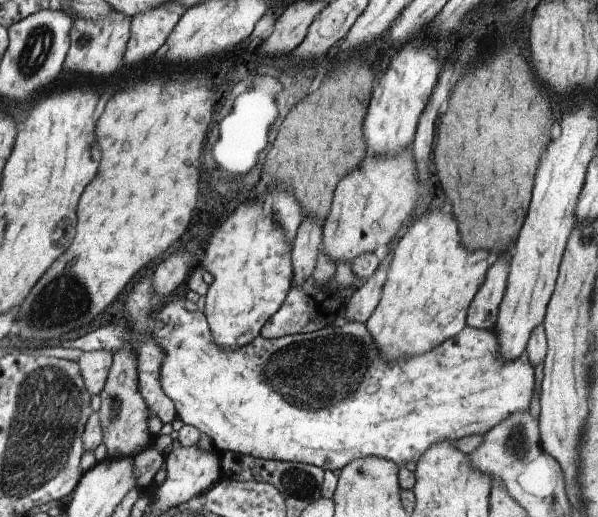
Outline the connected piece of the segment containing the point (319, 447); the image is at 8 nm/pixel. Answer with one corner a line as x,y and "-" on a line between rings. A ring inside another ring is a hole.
184,299
167,303
155,315
153,321
154,341
162,347
163,352
166,354
161,372
162,387
166,391
166,395
175,403
178,418
184,424
197,427
202,434
209,435
220,454
235,451
265,460
312,464
325,472
337,471
337,469
343,470
347,465
351,464
351,461
368,456
383,457
395,461
400,467
403,467
409,462
418,463
433,445
448,440
459,441
466,436
489,432
513,413
519,411
527,412
533,397
533,385
535,385
533,367
530,365
525,351
522,353
522,356
515,360
503,360
498,356
498,339
493,330
489,331
467,326
459,336
446,340
442,345
431,349
431,352
412,356
411,358
407,356
406,358
391,360
390,362
384,360
382,352
368,329
368,325
357,321
351,322
350,320
346,324
341,325
341,327
331,325
331,327
325,327
321,331
307,334
294,334
273,340
260,336
250,345
243,346
237,350
224,350
213,342
214,336
204,313
190,311
186,305
187,301

